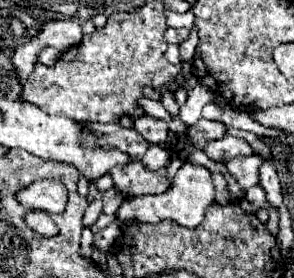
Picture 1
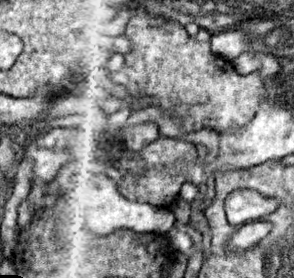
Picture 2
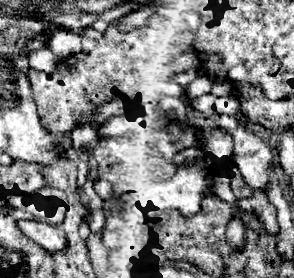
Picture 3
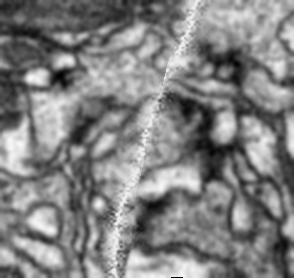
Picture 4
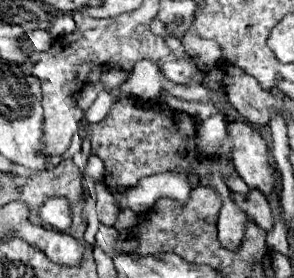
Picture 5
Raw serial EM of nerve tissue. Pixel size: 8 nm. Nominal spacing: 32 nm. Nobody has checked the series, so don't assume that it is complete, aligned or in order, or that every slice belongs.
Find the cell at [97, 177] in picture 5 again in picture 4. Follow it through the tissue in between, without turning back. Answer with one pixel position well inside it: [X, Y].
[99, 205]

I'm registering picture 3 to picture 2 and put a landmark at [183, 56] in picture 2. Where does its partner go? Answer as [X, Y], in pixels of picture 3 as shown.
[109, 54]

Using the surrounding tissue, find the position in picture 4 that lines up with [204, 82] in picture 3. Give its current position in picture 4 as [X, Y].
[209, 66]

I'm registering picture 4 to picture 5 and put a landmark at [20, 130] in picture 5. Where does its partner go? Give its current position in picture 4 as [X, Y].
[8, 139]

